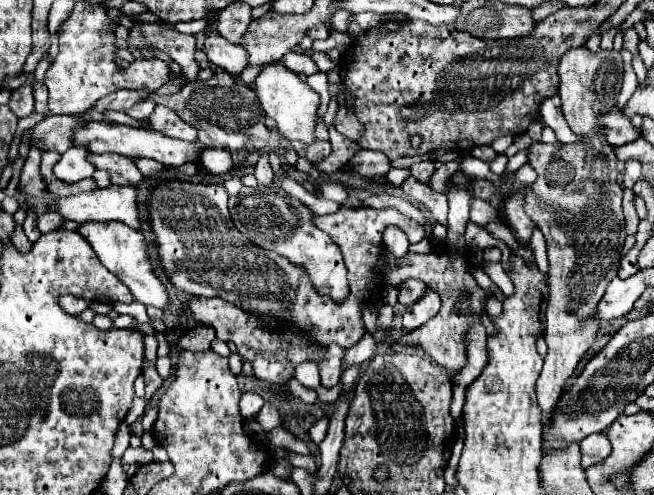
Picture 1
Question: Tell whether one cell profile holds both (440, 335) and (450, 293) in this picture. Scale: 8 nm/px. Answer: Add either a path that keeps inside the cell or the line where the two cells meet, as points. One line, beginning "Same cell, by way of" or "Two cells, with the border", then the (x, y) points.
Same cell, by way of (442, 323)

